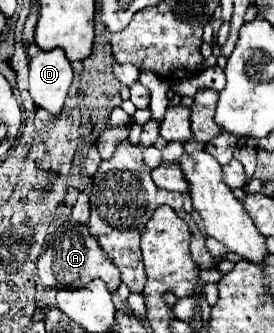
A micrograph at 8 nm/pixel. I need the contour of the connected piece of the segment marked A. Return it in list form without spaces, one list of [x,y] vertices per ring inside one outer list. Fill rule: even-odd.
[[[57,225],[53,235],[49,235],[49,243],[45,245],[45,251],[41,253],[41,259],[37,261],[37,277],[45,287],[53,289],[75,289],[85,287],[85,283],[91,283],[93,279],[103,279],[109,291],[117,291],[119,287],[119,271],[115,265],[105,257],[99,243],[89,235],[85,225]],[[77,229],[77,231],[73,231]],[[49,251],[49,265],[43,261],[43,255]]]

